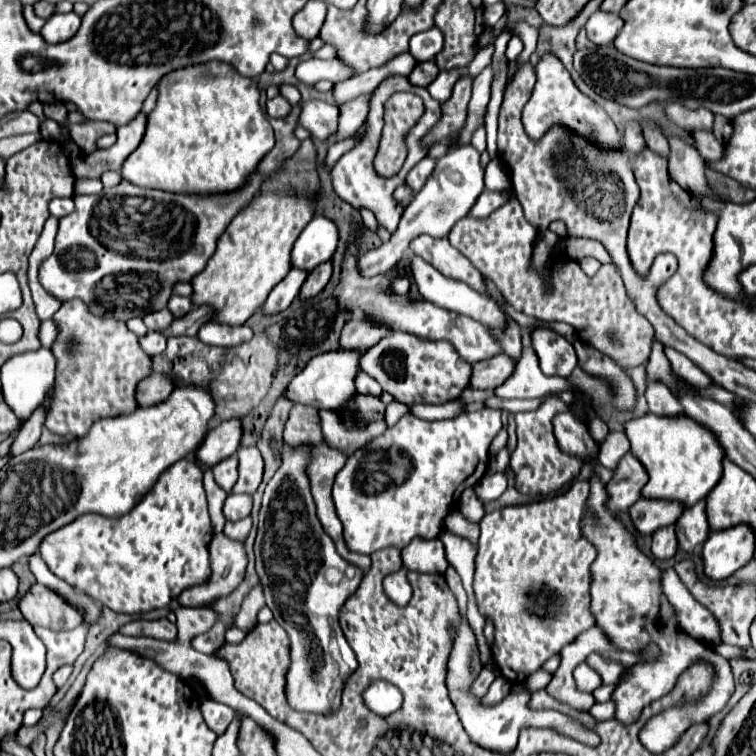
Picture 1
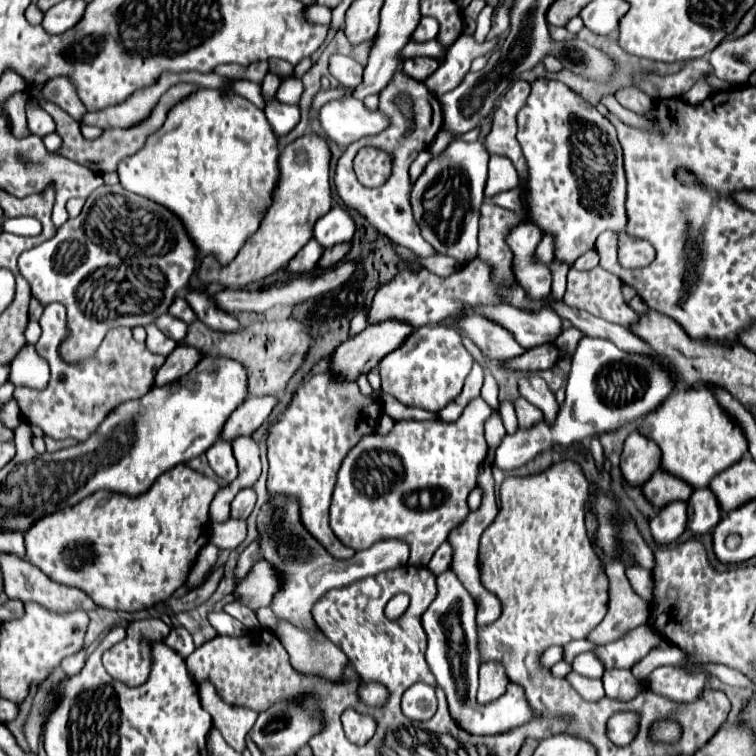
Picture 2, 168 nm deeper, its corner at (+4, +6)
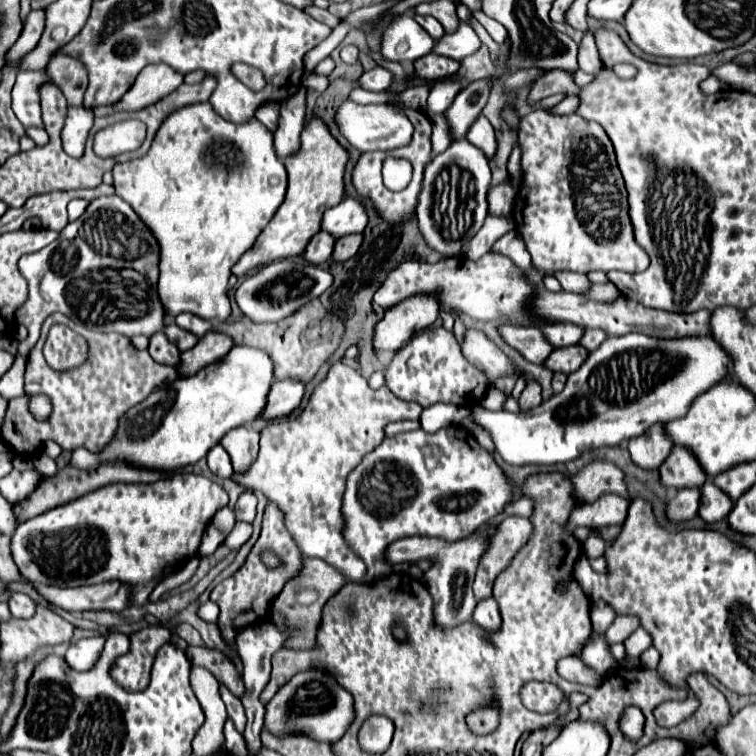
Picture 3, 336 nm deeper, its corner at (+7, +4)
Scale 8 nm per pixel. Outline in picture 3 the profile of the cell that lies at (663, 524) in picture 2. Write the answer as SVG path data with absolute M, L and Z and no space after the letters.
M681 489L665 509L665 515L671 523L683 523L697 515L699 509L699 489Z

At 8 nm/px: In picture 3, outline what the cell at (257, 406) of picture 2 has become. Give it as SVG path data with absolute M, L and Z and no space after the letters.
M285 379L273 383L261 419L277 419L289 415L293 409L299 407L303 393L305 393L305 383L301 381Z

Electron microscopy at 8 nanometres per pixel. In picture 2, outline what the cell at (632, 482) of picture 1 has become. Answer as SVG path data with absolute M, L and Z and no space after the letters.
M632 431L624 441L620 469L630 485L644 485L656 469L660 469L660 447L638 431Z

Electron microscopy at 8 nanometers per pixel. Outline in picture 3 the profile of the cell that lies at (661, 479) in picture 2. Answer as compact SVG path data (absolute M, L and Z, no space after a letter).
M675 447L669 459L665 459L665 463L659 467L659 481L665 487L701 487L705 479L707 477L701 471L701 465L685 447Z

